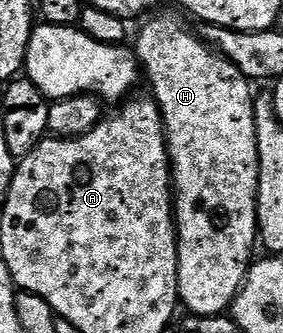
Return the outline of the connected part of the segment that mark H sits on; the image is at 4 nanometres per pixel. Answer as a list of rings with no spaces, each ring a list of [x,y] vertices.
[[[156,17],[153,21],[145,20],[140,34],[136,37],[134,52],[146,81],[152,84],[151,96],[160,107],[160,115],[164,122],[164,136],[168,138],[168,160],[172,167],[172,183],[174,186],[174,216],[176,219],[176,250],[178,251],[178,291],[180,301],[188,308],[189,314],[198,317],[219,317],[227,314],[232,308],[232,300],[244,285],[250,266],[253,264],[252,248],[257,248],[256,200],[258,199],[258,139],[255,138],[255,107],[253,105],[254,89],[248,78],[238,71],[232,63],[220,56],[214,49],[205,45],[195,32],[183,29],[172,17]]]

